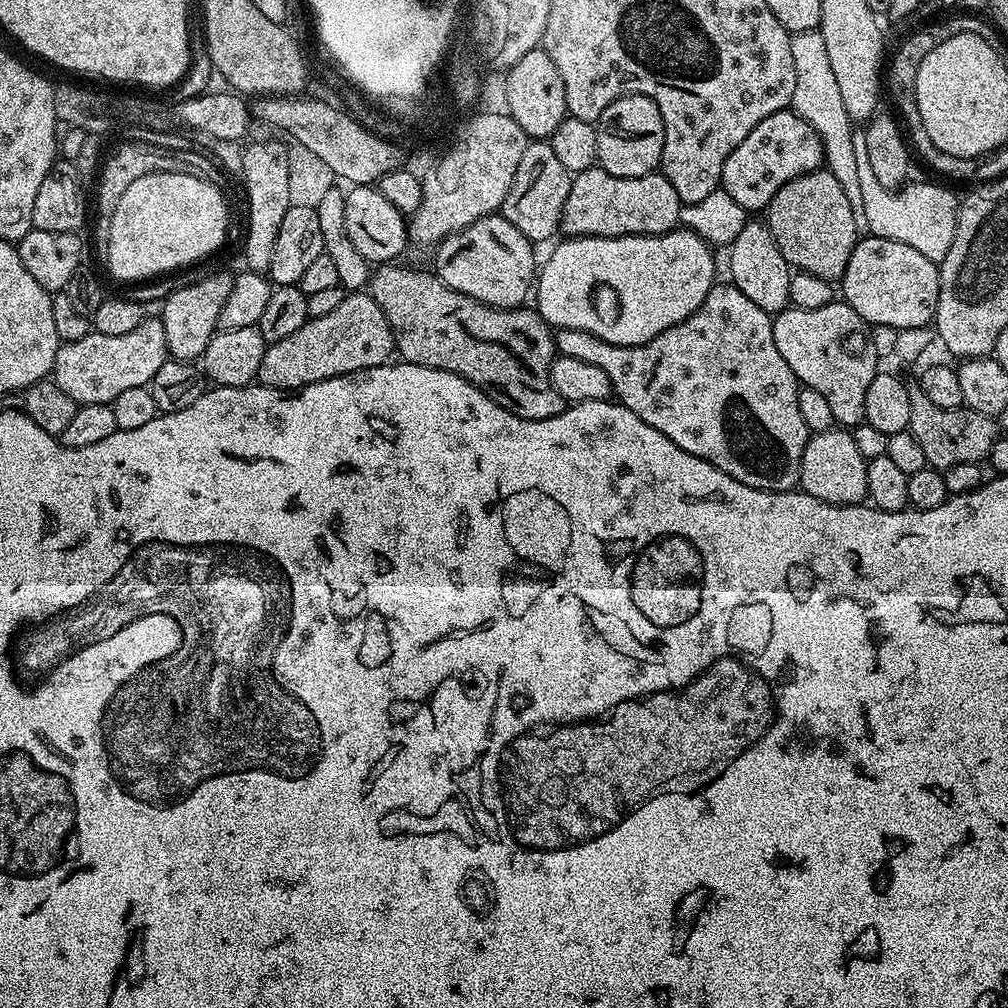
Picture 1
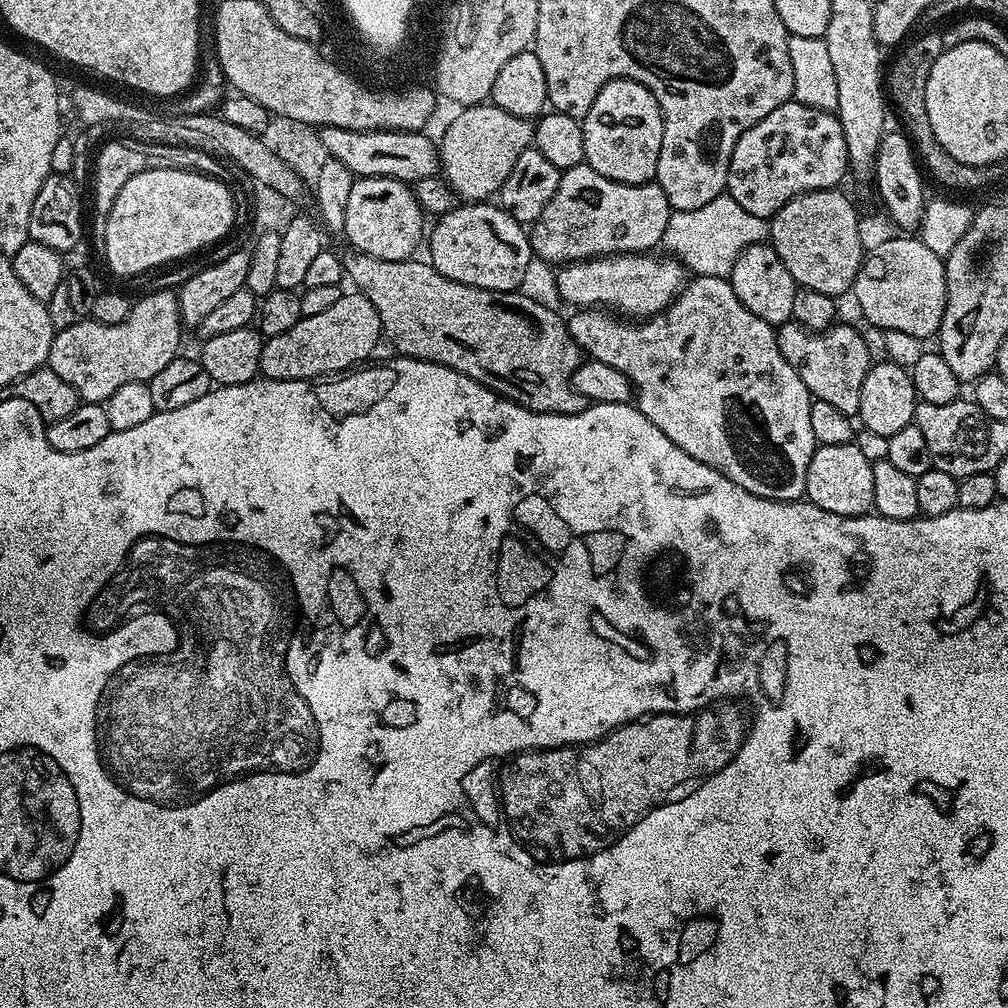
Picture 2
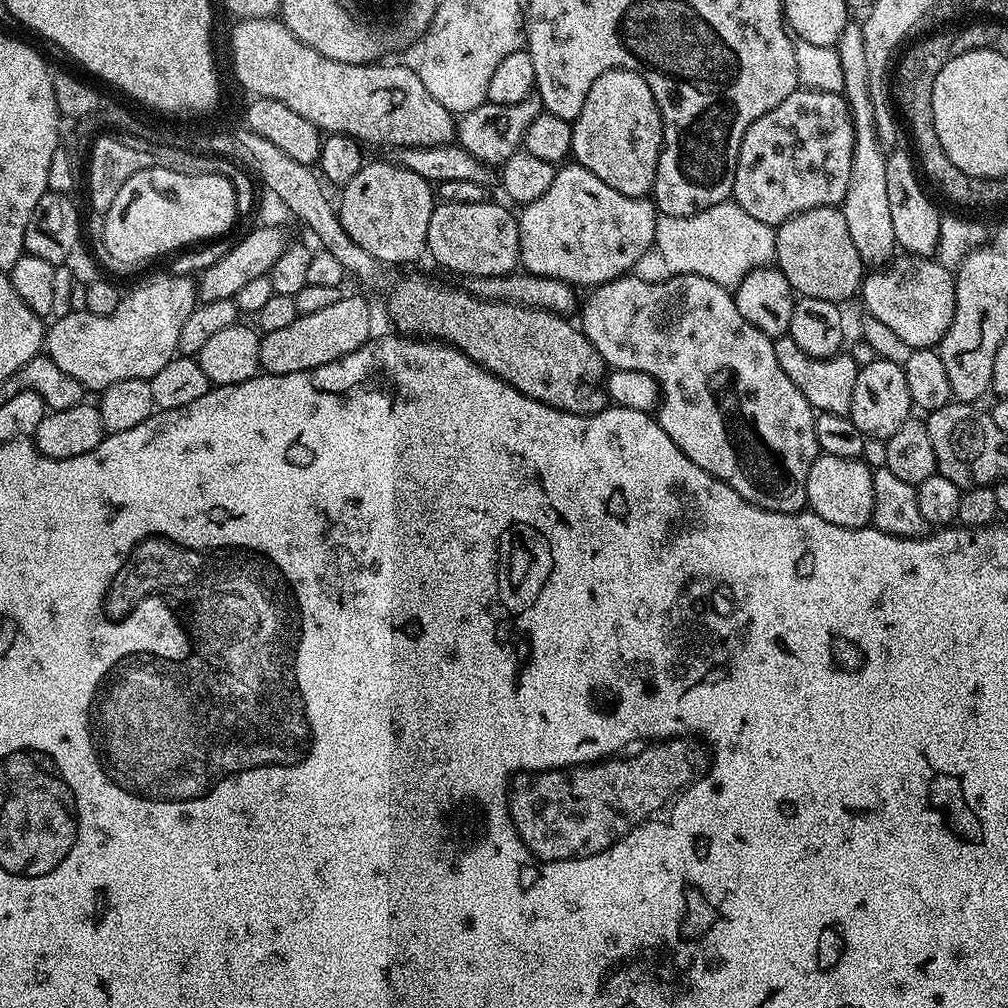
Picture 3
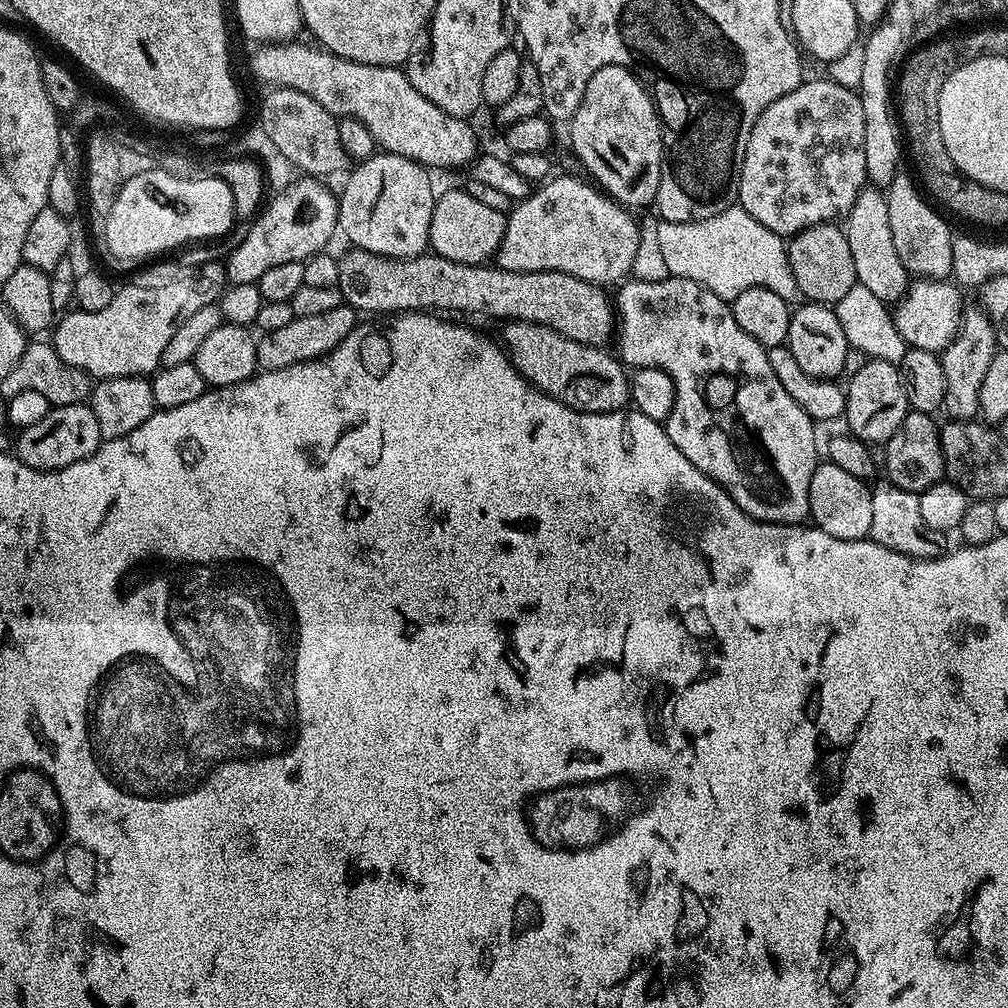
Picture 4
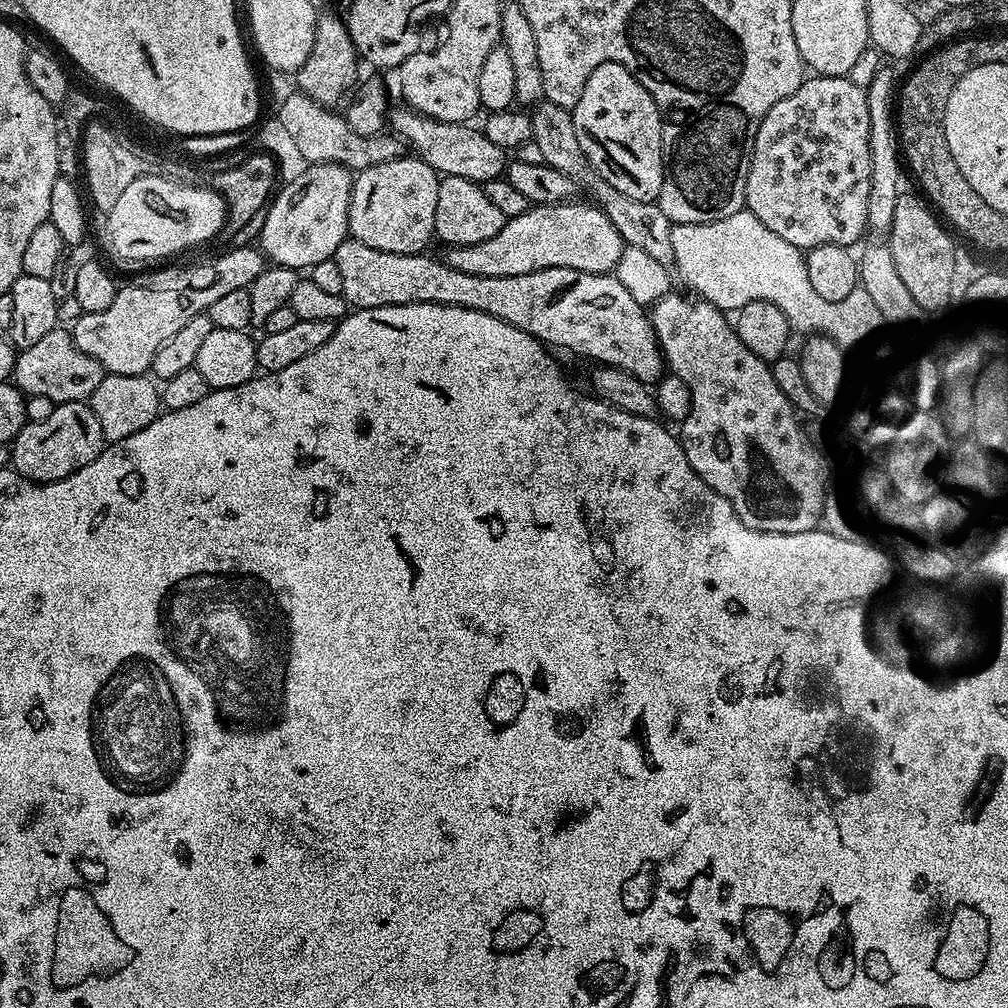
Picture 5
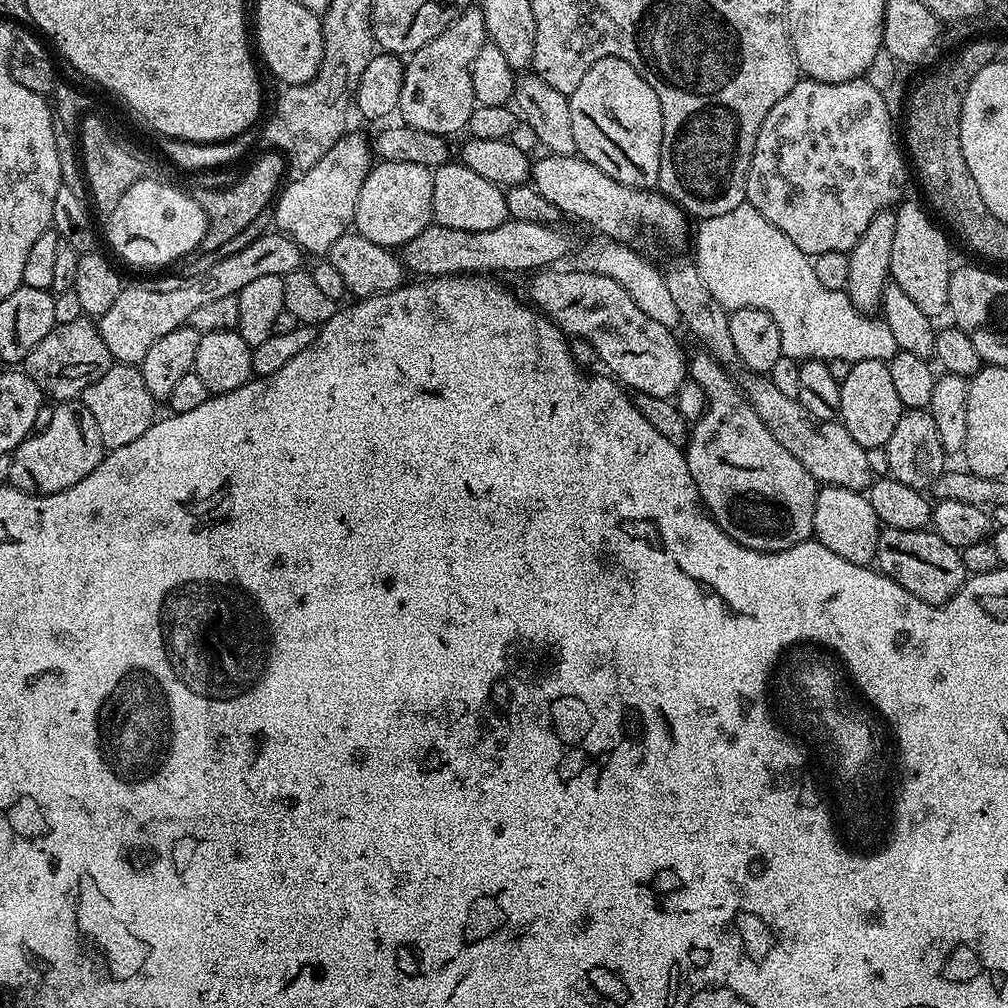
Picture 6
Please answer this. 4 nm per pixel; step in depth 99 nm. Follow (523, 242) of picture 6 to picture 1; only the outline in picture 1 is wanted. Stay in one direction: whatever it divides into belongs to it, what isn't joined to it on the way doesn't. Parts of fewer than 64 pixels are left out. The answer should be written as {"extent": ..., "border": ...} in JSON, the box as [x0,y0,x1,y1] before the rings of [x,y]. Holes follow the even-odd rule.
{"extent":[560,166,680,238],"border":[[[599,166],[590,170],[582,170],[575,173],[572,185],[570,186],[570,194],[566,198],[566,206],[562,210],[562,218],[560,219],[560,232],[565,237],[571,238],[574,236],[660,236],[664,232],[673,231],[680,224],[680,199],[678,193],[674,191],[674,186],[670,186],[670,182],[659,171],[651,172],[645,176],[638,178],[618,178],[614,174],[610,174],[605,168]]]}

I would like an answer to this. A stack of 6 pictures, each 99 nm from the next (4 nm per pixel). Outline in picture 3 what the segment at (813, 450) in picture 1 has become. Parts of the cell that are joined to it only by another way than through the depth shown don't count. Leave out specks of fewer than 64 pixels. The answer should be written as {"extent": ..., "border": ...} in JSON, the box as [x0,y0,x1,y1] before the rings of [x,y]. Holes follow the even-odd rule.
{"extent":[806,454,874,528],"border":[[[823,454],[816,457],[814,466],[810,466],[810,475],[806,477],[807,507],[834,522],[834,526],[847,528],[866,528],[871,525],[874,510],[873,469],[863,460],[854,458],[834,458]]]}

